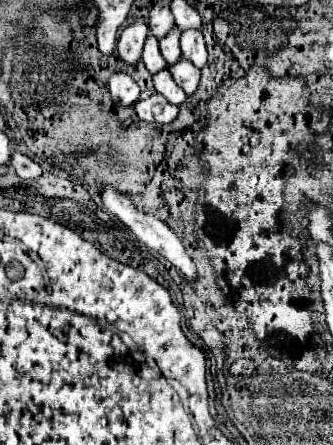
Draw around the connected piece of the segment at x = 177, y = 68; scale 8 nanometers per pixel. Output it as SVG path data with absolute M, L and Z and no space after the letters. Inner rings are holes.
M180 58L176 64L168 66L174 82L188 94L192 96L198 88L198 82L200 82L200 70L186 58Z

